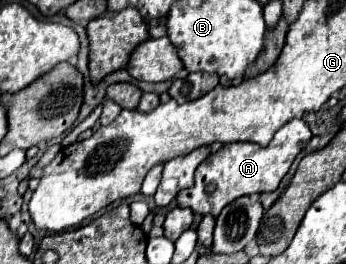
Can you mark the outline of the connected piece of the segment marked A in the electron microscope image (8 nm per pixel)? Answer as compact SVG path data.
M294 118L274 134L272 142L266 148L258 144L250 144L250 142L226 144L222 150L218 150L216 154L210 154L196 168L194 186L180 190L176 196L176 202L180 208L190 208L198 214L210 214L216 218L226 204L234 202L240 196L274 192L280 186L286 172L290 170L294 158L308 144L310 138L312 138L310 128L302 120Z

